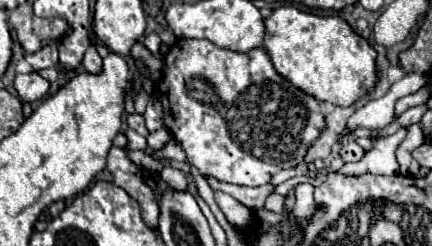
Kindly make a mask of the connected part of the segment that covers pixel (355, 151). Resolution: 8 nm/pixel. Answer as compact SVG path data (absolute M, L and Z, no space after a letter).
M359 128L356 129L350 136L349 142L346 146L340 150L340 156L344 162L357 162L362 159L365 151L357 144L358 137L364 136L364 131L369 130L369 136L371 135L370 129Z

